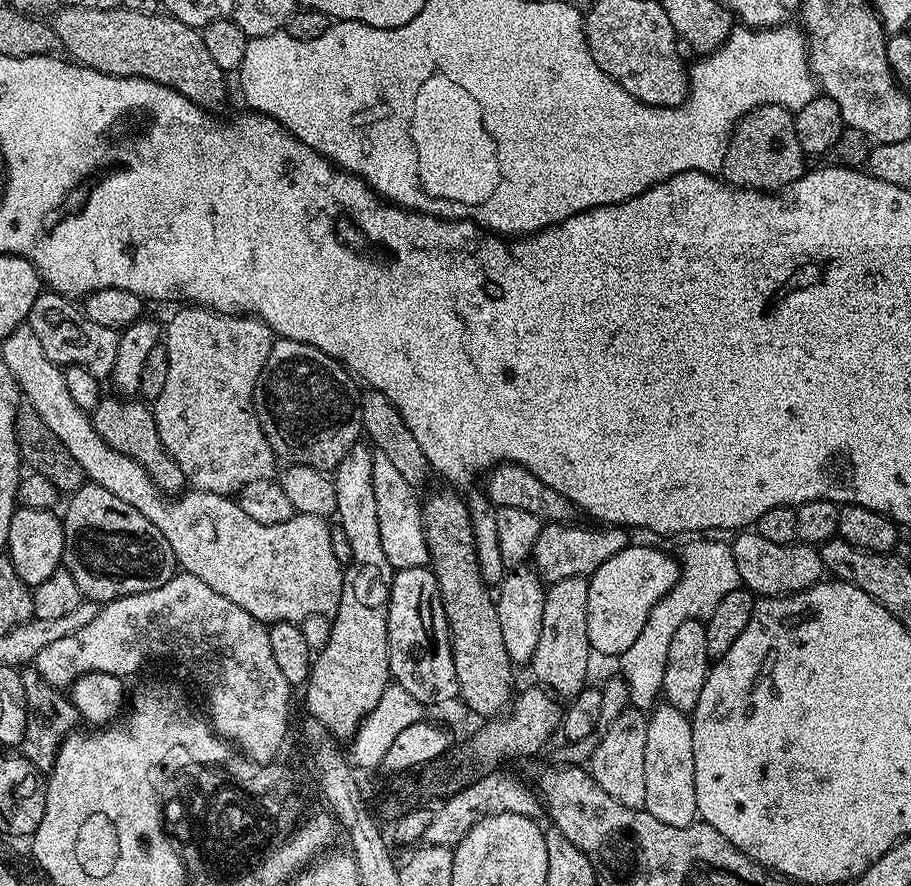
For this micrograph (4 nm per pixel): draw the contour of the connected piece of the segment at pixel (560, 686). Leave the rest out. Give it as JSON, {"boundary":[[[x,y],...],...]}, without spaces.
{"boundary":[[[583,576],[562,578],[562,582],[547,585],[542,606],[542,635],[538,640],[538,650],[534,654],[530,671],[536,675],[535,683],[560,698],[571,698],[578,695],[589,683],[588,663],[594,659],[586,634],[586,598],[588,581]]]}

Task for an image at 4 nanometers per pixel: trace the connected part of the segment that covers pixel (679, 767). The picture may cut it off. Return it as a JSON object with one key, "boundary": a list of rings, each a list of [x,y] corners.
{"boundary":[[[666,702],[657,703],[648,716],[646,730],[646,802],[643,811],[666,826],[690,826],[697,823],[694,794],[694,738],[692,721]]]}

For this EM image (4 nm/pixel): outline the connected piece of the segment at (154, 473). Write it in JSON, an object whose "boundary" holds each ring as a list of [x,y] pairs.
{"boundary":[[[105,395],[100,399],[98,406],[90,414],[94,430],[98,430],[98,438],[102,438],[106,446],[134,458],[134,462],[138,462],[138,466],[142,466],[142,470],[150,474],[150,478],[159,486],[161,493],[179,494],[185,491],[186,481],[182,474],[182,466],[178,466],[178,462],[174,462],[166,446],[162,446],[162,438],[158,438],[158,426],[154,422],[151,407],[140,398],[111,395]]]}

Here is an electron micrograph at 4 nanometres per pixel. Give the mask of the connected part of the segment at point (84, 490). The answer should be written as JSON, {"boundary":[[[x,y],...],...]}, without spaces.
{"boundary":[[[86,482],[78,491],[67,497],[68,509],[62,512],[64,521],[64,558],[63,567],[74,574],[74,582],[78,582],[78,590],[85,600],[94,600],[103,606],[109,600],[117,600],[123,596],[142,594],[146,590],[154,590],[176,575],[178,565],[174,550],[170,550],[170,542],[162,538],[162,530],[150,522],[130,502],[122,502],[115,494],[110,494],[102,486]]]}

